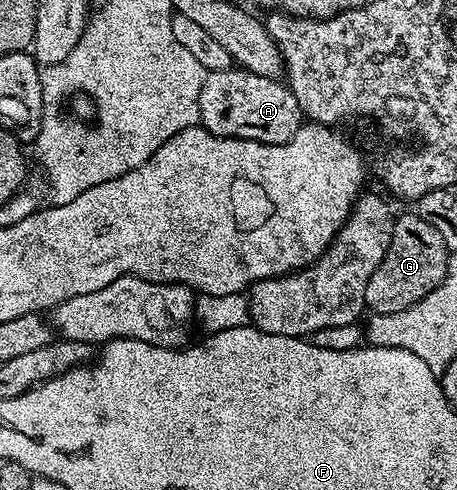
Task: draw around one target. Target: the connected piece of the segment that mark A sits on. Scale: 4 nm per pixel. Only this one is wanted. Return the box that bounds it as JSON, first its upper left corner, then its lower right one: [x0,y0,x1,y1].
[198,66,302,144]

